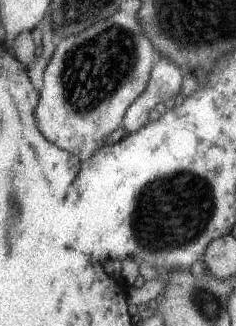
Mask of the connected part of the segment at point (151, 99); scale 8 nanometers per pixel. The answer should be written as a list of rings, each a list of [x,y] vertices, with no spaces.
[[[157,56],[145,88],[127,106],[121,119],[120,126],[124,134],[143,128],[164,101],[177,100],[180,97],[181,83],[182,73],[177,64],[163,56]]]

